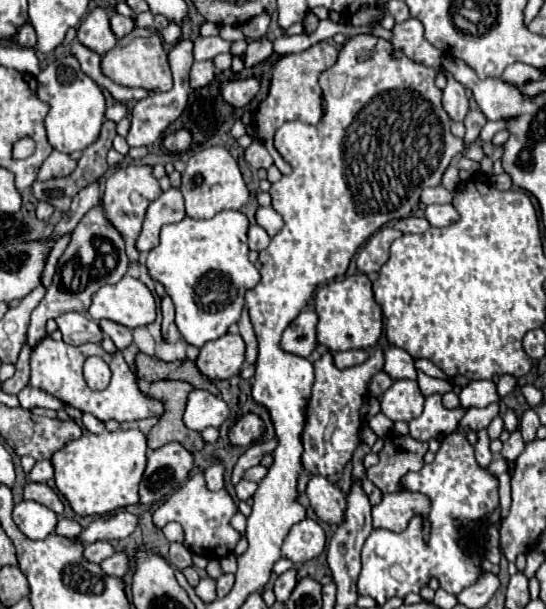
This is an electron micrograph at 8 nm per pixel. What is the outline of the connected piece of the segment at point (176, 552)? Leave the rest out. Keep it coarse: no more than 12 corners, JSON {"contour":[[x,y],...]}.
{"contour":[[171,543],[169,559],[181,569],[193,565],[183,543]]}

